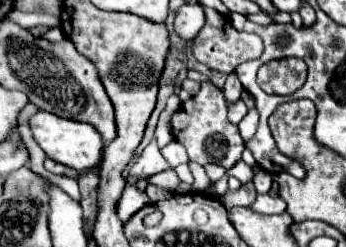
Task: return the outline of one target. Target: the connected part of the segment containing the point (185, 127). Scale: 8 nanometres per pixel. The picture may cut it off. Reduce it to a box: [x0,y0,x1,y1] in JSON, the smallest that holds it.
[169,83,245,169]

